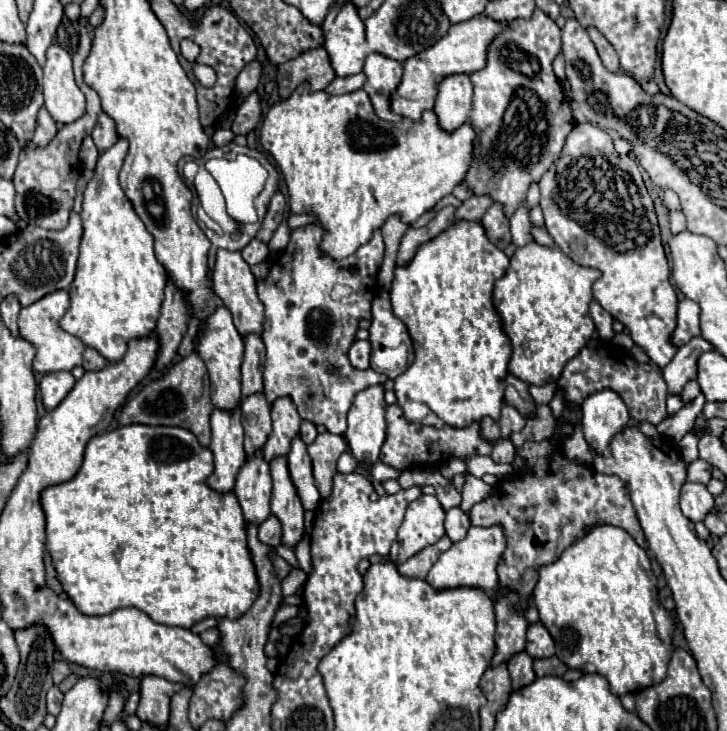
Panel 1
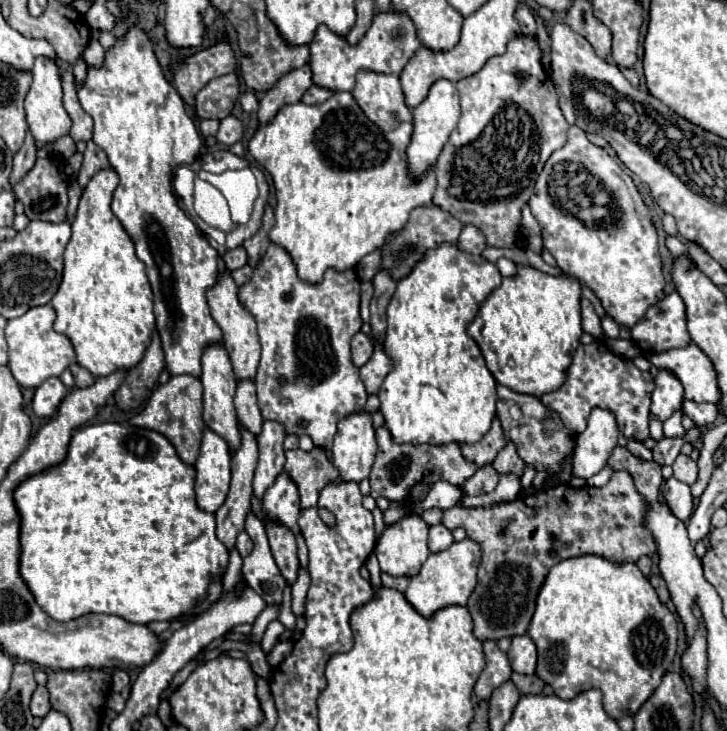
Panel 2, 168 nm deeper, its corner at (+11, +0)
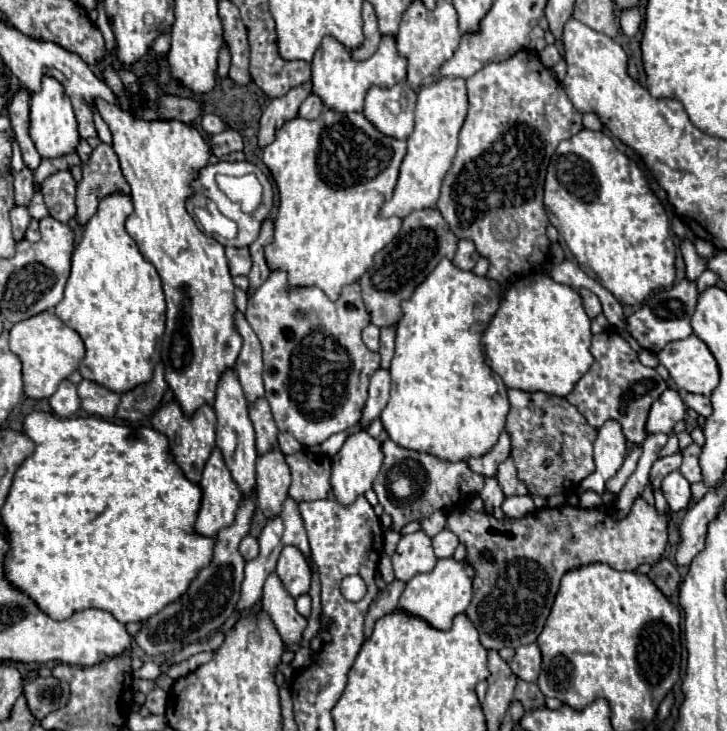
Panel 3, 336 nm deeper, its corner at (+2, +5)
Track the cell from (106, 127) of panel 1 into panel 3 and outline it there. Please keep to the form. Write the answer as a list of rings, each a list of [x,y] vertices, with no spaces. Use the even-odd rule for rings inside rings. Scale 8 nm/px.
[[[100,144],[84,164],[84,176],[76,184],[76,222],[86,226],[86,222],[98,210],[98,202],[114,192],[130,194],[130,186],[122,176],[118,156],[114,154],[112,146]]]

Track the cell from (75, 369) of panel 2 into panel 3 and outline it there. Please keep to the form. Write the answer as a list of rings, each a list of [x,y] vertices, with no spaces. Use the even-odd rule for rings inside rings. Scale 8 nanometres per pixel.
[[[82,380],[78,384],[78,396],[82,400],[82,408],[88,414],[98,414],[102,418],[112,418],[120,404],[118,394],[114,394],[94,382],[88,382],[88,380]]]

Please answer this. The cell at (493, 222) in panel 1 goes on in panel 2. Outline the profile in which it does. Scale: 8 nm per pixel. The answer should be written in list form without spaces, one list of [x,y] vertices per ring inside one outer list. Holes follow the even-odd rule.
[[[465,225],[461,235],[459,235],[459,245],[461,249],[469,251],[469,253],[483,253],[487,249],[487,241],[485,241],[485,235],[475,227],[475,225]]]

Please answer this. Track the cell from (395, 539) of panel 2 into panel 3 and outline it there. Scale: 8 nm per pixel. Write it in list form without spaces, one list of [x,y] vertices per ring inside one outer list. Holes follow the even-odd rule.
[[[422,530],[400,538],[398,548],[392,556],[394,574],[398,580],[408,582],[416,574],[430,572],[434,564],[436,564],[436,556],[432,550],[432,540]]]

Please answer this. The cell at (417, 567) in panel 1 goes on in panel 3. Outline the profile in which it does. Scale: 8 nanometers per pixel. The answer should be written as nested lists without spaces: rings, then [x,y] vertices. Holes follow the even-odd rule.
[[[394,580],[392,584],[386,586],[386,590],[382,590],[374,598],[374,602],[372,602],[370,610],[368,610],[368,616],[366,616],[366,626],[364,626],[364,638],[366,640],[370,638],[376,620],[380,620],[382,616],[386,616],[386,614],[390,614],[390,612],[396,610],[396,604],[398,604],[398,598],[400,598],[402,590],[404,590],[404,582]]]

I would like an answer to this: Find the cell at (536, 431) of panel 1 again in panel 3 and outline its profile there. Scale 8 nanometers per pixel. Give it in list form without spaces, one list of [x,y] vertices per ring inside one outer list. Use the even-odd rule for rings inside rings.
[[[510,458],[500,464],[496,478],[498,478],[498,484],[500,484],[504,496],[524,496],[524,494],[528,494],[526,486],[516,478],[514,464],[512,464]]]

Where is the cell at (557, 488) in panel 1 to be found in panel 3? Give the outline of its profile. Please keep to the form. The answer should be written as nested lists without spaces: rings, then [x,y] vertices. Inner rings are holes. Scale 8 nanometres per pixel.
[[[638,498],[634,502],[634,508],[630,514],[616,522],[614,520],[614,508],[602,506],[594,510],[584,508],[544,508],[540,512],[528,514],[520,520],[506,520],[498,522],[494,516],[486,516],[484,512],[472,512],[468,508],[448,514],[448,530],[452,530],[460,544],[466,546],[466,560],[474,568],[474,594],[472,602],[466,608],[466,616],[470,618],[472,626],[480,634],[480,644],[486,650],[502,650],[502,648],[518,648],[524,644],[536,642],[540,636],[546,618],[550,614],[550,608],[554,604],[554,598],[560,588],[560,580],[566,572],[576,570],[586,564],[602,562],[608,564],[614,570],[632,572],[640,564],[656,564],[666,548],[668,534],[666,534],[666,516],[660,516],[654,506],[648,506],[644,498]]]

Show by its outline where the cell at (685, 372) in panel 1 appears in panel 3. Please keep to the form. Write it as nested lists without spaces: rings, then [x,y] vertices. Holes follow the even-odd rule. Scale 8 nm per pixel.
[[[666,390],[650,408],[648,420],[646,420],[646,434],[664,432],[670,434],[676,422],[684,420],[686,406],[684,400],[676,390]]]

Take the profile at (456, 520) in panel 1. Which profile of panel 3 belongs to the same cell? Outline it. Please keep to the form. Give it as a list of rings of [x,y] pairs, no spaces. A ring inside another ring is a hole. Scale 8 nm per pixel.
[[[446,528],[438,536],[432,538],[432,546],[434,546],[436,558],[452,558],[452,554],[454,554],[454,550],[458,546],[458,538],[454,536],[454,532],[450,532]]]

